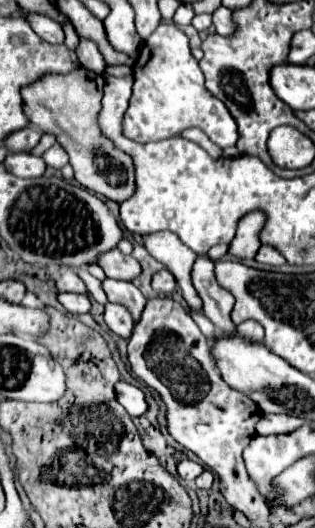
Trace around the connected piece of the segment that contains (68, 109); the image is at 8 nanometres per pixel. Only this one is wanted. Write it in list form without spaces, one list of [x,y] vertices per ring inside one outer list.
[[[74,69],[66,75],[46,75],[34,85],[22,89],[24,113],[30,123],[38,125],[44,133],[54,133],[58,143],[70,155],[74,177],[86,189],[96,191],[116,203],[126,201],[136,193],[136,175],[130,155],[120,153],[106,137],[100,135],[96,115],[100,111],[104,81],[88,69]]]

